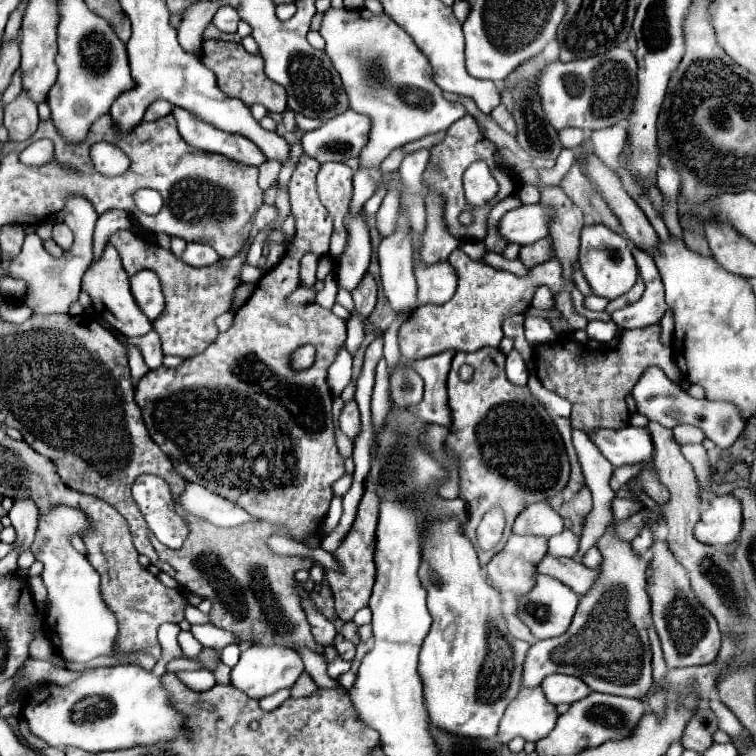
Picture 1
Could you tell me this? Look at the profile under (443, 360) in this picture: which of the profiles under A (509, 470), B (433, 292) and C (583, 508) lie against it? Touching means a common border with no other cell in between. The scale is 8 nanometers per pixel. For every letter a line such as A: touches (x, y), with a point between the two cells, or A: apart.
A: touches (446, 391)
B: apart
C: apart

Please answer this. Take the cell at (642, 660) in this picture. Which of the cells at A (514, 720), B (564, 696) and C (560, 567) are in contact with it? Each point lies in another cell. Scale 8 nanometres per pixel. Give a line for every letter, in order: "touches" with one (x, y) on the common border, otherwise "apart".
A: touches (530, 687)
B: touches (570, 675)
C: touches (594, 584)

